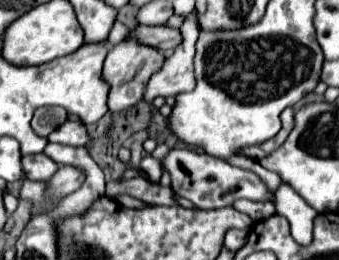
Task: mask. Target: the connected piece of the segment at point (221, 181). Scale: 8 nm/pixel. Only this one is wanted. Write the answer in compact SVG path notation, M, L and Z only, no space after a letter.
M173 148L163 158L163 170L169 172L171 182L175 186L175 194L181 198L191 200L201 210L215 210L231 206L237 198L249 198L249 200L273 200L267 192L265 184L247 170L235 168L227 164L221 158L213 158L209 154L197 154L187 148Z

